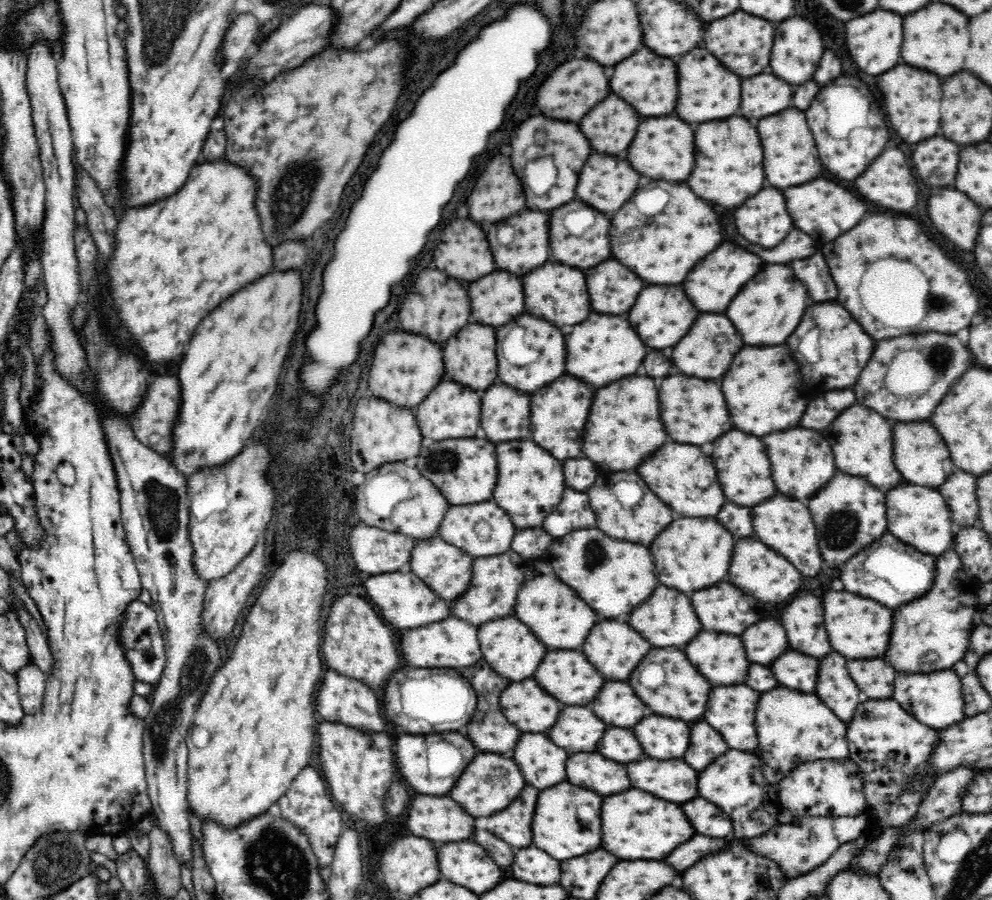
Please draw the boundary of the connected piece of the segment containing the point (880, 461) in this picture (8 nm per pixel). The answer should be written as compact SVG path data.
M852 406L844 410L830 426L830 436L834 442L834 452L836 452L836 464L840 471L846 474L860 476L868 480L870 484L876 484L880 490L892 490L900 486L904 480L900 470L894 466L894 432L890 422L874 412L868 406Z

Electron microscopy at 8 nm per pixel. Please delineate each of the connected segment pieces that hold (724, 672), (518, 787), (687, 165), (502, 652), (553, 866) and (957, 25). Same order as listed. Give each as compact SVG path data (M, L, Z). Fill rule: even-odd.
M700 632L698 640L686 648L686 654L716 686L744 684L750 670L750 660L740 636Z
M478 754L472 764L466 768L464 776L458 780L456 790L452 790L454 800L458 800L472 816L492 816L494 812L504 810L510 806L520 792L524 790L526 780L520 772L518 764L510 758L504 758L502 754Z
M650 116L640 124L634 144L628 150L628 160L642 174L660 180L688 180L696 168L694 130L688 122L676 116Z
M504 616L482 624L478 638L480 638L482 656L496 673L516 682L532 676L548 652L548 648L538 640L538 636L530 630L530 626L524 624L518 616Z
M534 846L516 852L512 870L518 880L530 880L532 884L556 884L562 878L562 864Z
M934 2L926 8L904 16L904 46L902 46L902 58L906 64L926 68L928 72L948 76L964 68L966 64L966 44L970 34L970 18L956 10L950 4Z

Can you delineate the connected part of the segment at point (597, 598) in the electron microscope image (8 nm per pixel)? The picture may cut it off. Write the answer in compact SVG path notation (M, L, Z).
M600 527L573 530L557 537L554 544L542 554L564 583L574 588L582 598L606 618L630 614L644 604L660 586L656 564L650 548L626 540L610 538Z

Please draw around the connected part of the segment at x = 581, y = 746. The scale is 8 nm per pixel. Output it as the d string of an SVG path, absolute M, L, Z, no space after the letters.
M568 706L562 710L550 736L554 736L554 742L570 754L594 752L606 728L606 722L600 720L594 710L586 706Z

